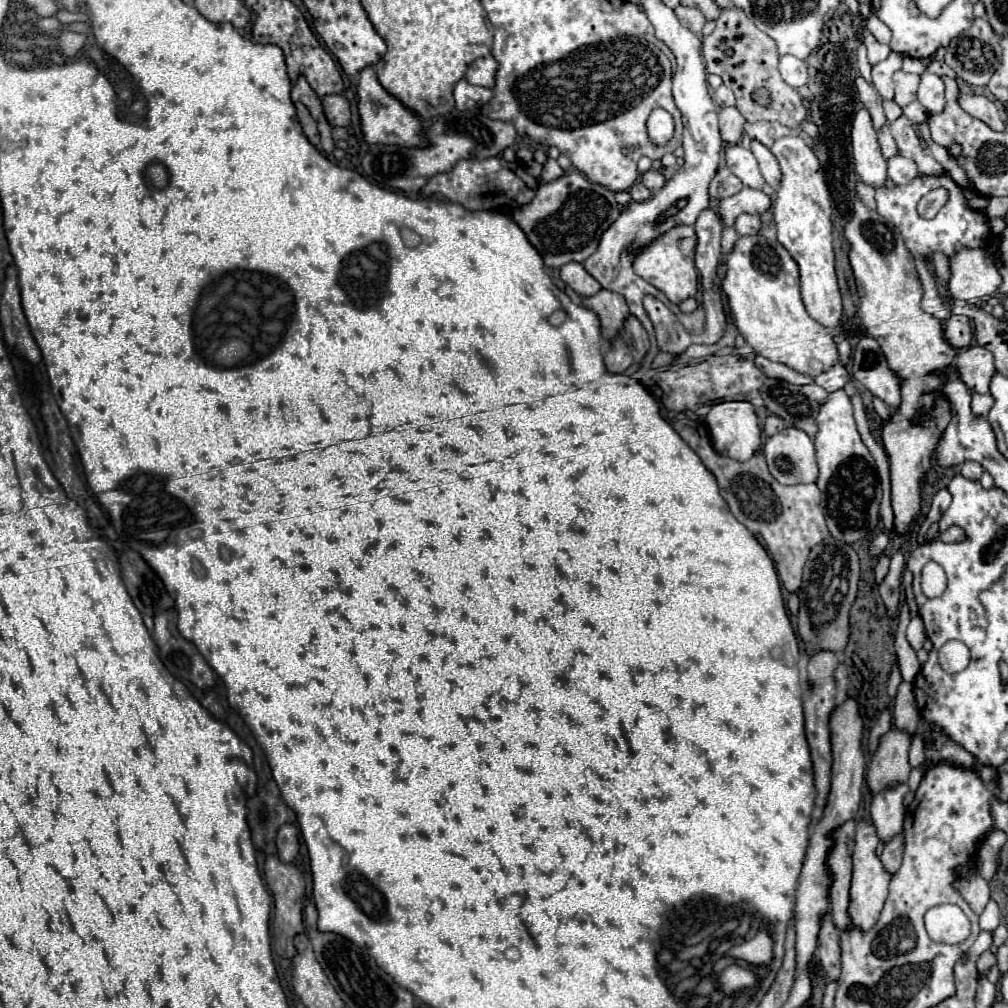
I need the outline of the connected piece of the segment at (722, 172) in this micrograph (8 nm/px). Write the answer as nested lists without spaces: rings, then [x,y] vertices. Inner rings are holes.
[[[721,166],[715,174],[715,178],[711,180],[709,196],[715,200],[721,200],[721,198],[737,194],[741,188],[743,188],[741,180],[737,180],[737,176],[733,176],[733,172],[729,172],[725,166]]]

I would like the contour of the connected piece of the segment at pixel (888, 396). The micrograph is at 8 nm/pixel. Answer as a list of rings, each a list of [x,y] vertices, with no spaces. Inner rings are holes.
[[[865,336],[859,340],[853,352],[851,374],[873,396],[881,398],[889,408],[897,410],[901,404],[901,380],[887,366],[887,360],[875,338]]]

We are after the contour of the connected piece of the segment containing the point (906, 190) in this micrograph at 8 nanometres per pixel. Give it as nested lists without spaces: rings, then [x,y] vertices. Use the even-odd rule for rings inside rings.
[[[945,172],[941,176],[917,176],[913,178],[909,184],[905,186],[897,186],[895,190],[889,188],[879,188],[875,194],[877,200],[877,212],[881,216],[885,216],[893,226],[899,228],[907,250],[911,252],[913,260],[915,260],[915,268],[923,286],[923,300],[921,300],[921,308],[929,314],[933,314],[939,320],[947,320],[951,316],[951,310],[943,304],[941,296],[939,296],[939,288],[937,288],[937,278],[935,278],[935,270],[933,270],[933,254],[939,250],[945,256],[953,256],[963,248],[987,248],[989,244],[989,236],[991,236],[991,228],[989,228],[989,220],[981,210],[975,210],[967,204],[963,188],[957,186],[951,176]],[[933,188],[947,188],[949,190],[949,202],[941,208],[941,216],[935,216],[933,220],[923,220],[917,214],[917,202],[923,194],[927,194]]]

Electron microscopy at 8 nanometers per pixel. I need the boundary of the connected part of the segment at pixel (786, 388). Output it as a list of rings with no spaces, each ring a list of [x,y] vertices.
[[[767,378],[759,388],[759,394],[771,414],[783,418],[789,426],[801,428],[809,436],[815,436],[815,418],[821,402],[827,398],[827,392],[821,386],[795,386],[785,380]]]

